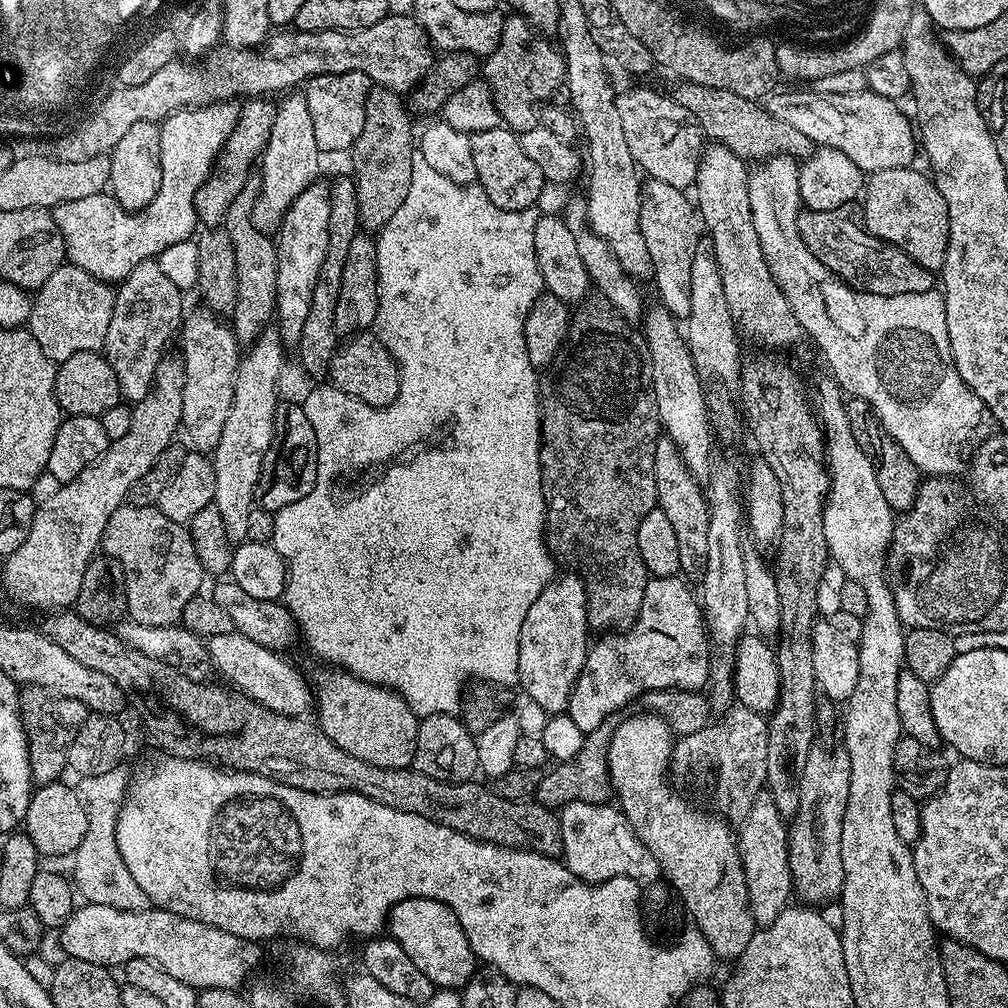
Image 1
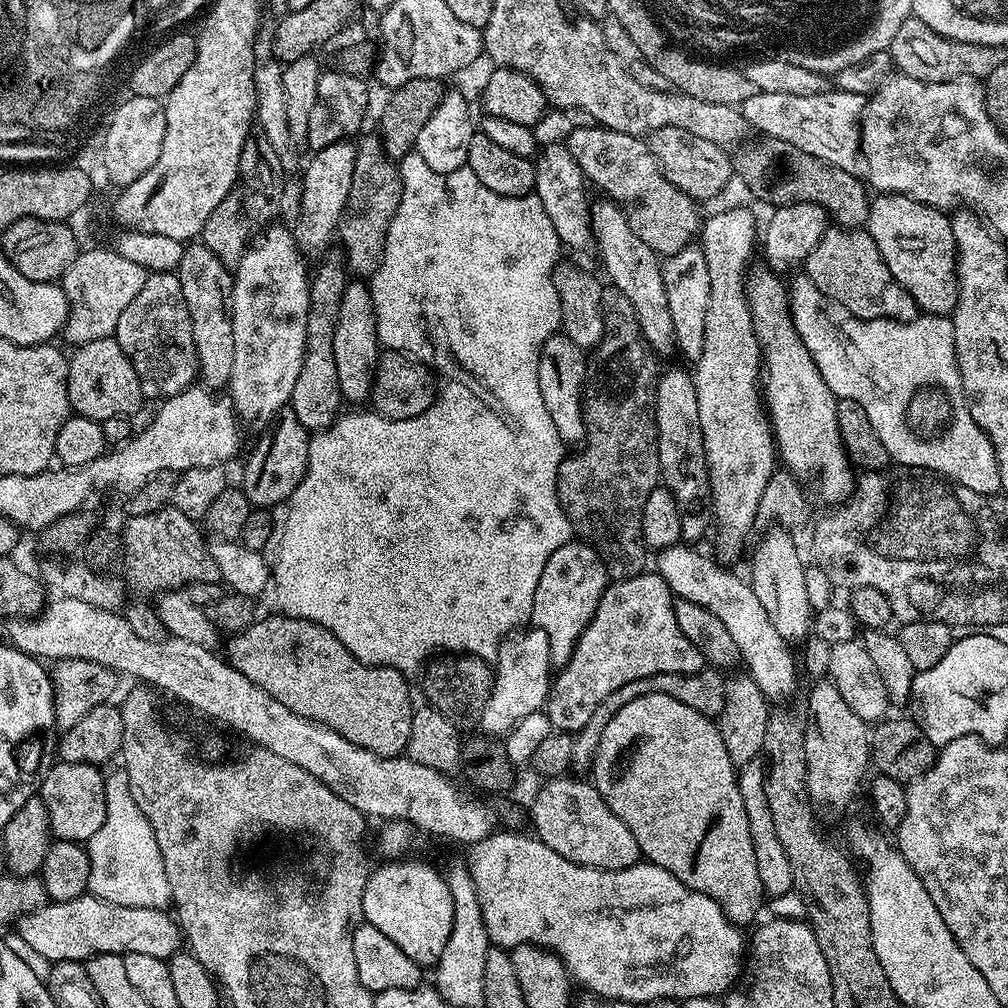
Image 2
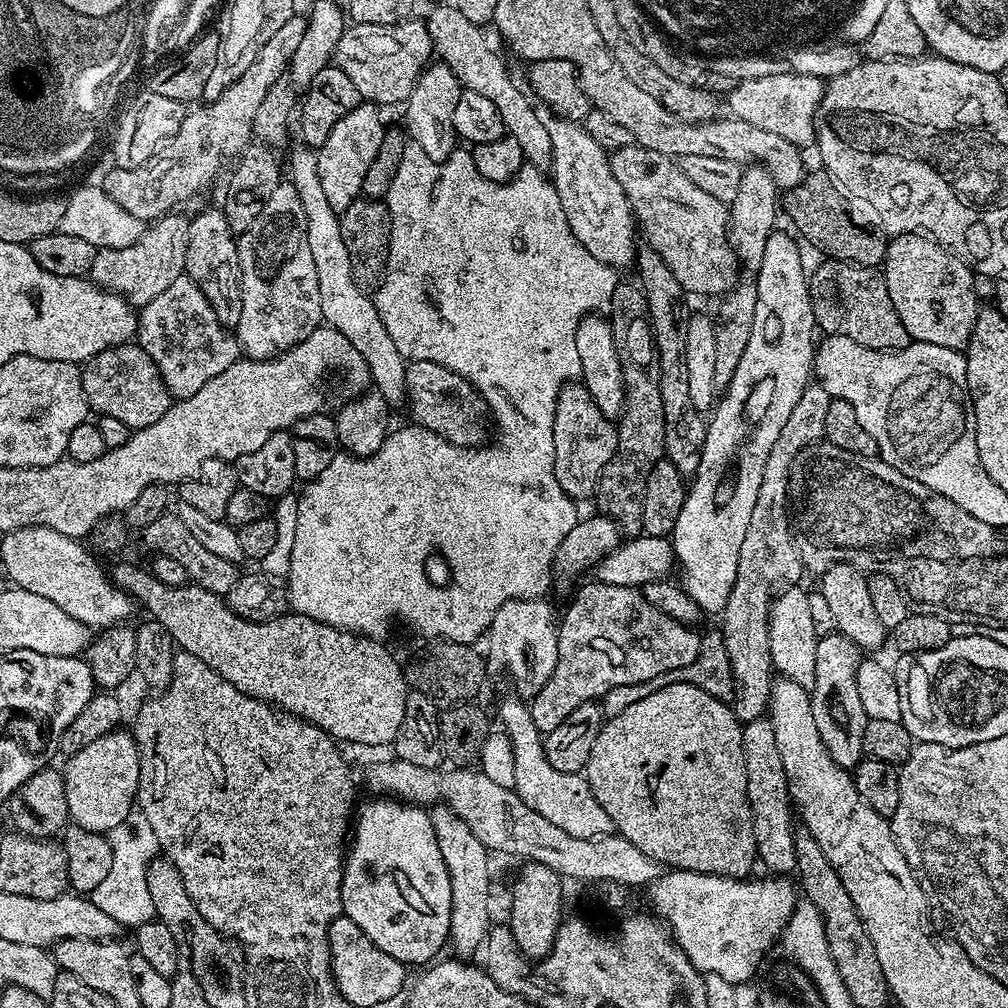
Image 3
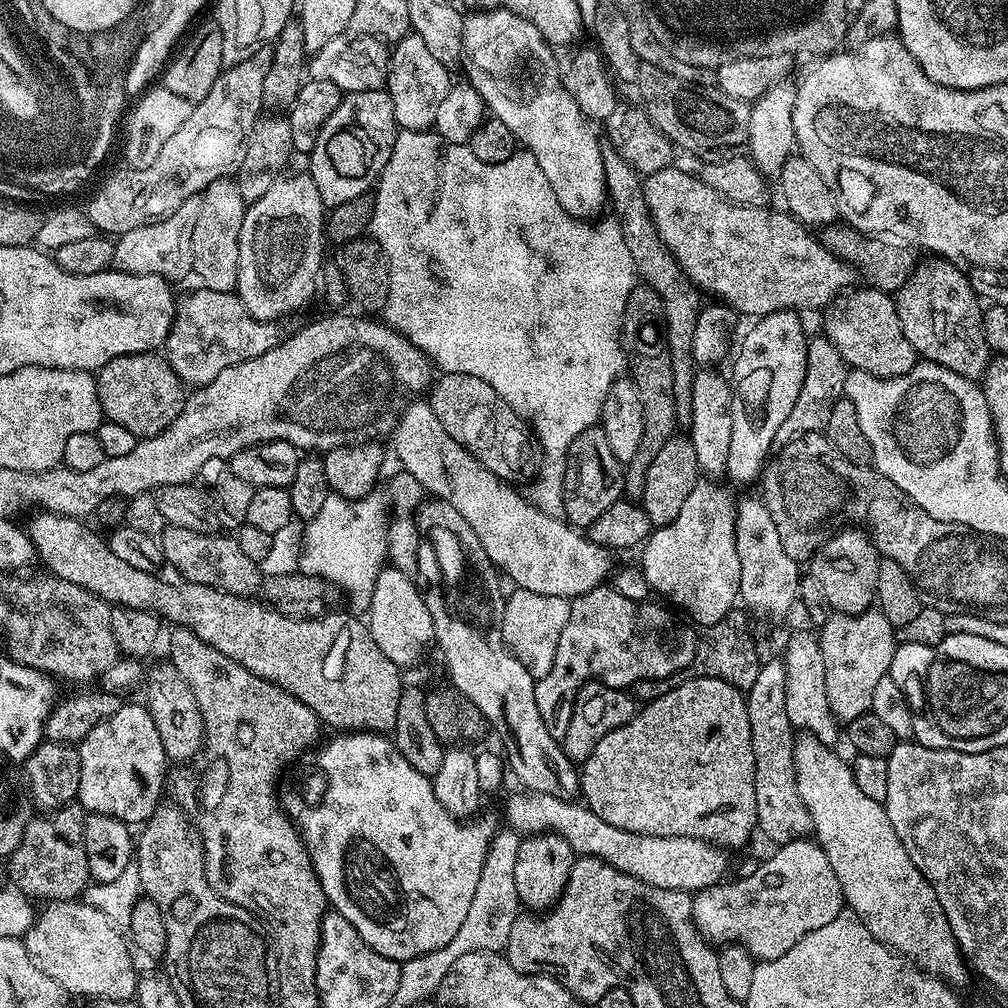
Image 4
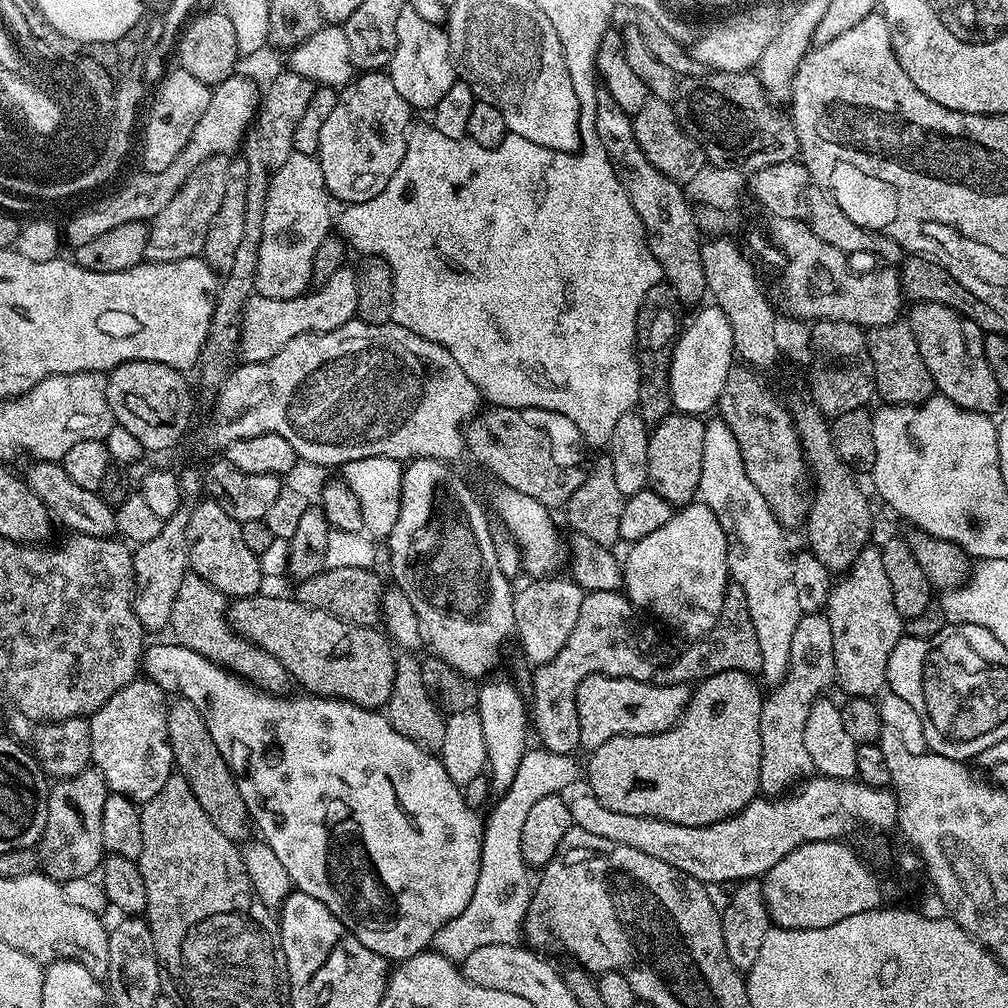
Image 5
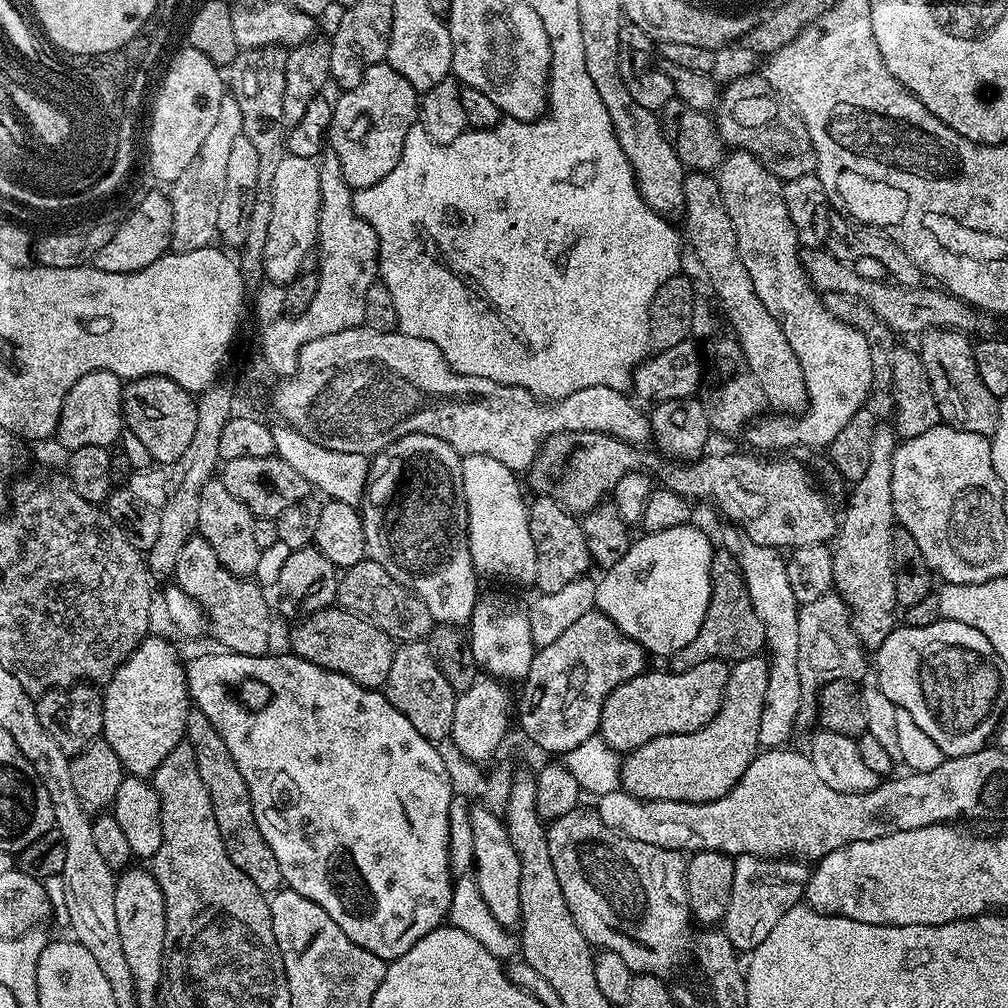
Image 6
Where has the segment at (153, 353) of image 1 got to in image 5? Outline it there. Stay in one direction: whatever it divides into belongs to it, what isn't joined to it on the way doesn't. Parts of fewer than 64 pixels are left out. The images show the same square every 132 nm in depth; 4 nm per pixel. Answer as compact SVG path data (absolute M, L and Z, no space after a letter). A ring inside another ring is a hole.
M343 266L327 279L325 285L292 300L265 300L262 296L253 295L240 314L239 355L249 364L266 362L274 358L290 338L298 338L298 334L325 332L342 326L356 316L357 306L358 278L356 268L352 266Z

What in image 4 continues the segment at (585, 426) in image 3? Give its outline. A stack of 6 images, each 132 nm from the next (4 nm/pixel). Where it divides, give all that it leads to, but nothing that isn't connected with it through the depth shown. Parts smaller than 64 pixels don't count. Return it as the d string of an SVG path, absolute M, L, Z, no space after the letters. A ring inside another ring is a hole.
M597 426L579 432L572 439L572 446L568 450L568 462L564 470L564 514L574 528L588 529L591 524L598 522L598 517L614 502L624 496L624 474L626 468L614 458L610 451L610 442L606 438L603 428Z

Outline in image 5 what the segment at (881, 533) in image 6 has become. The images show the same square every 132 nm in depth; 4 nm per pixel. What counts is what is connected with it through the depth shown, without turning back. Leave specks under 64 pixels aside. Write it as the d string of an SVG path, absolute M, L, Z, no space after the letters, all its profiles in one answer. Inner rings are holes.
M879 547L863 548L847 572L833 583L826 615L834 644L835 683L838 688L840 684L845 697L875 697L885 687L888 679L888 659L896 643L904 636L905 621L904 617L898 614L898 606L894 606L894 590L890 590L890 578L886 578L886 570L882 567Z

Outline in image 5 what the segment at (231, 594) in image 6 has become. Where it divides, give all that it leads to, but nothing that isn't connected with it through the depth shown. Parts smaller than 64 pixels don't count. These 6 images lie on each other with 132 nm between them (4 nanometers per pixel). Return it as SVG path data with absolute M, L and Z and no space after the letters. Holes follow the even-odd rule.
M191 574L185 575L182 586L178 586L178 598L174 598L174 610L170 610L170 632L173 632L175 643L194 650L194 654L202 654L202 658L210 658L218 666L235 672L243 680L253 684L261 692L284 694L293 687L294 681L288 675L286 666L274 658L274 654L266 654L258 645L250 643L245 636L239 636L228 623L229 597L223 596L210 582Z

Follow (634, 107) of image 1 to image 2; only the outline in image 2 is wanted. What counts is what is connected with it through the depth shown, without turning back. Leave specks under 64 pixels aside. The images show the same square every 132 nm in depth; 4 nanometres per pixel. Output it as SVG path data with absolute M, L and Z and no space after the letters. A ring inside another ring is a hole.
M666 126L655 128L647 137L646 143L664 177L694 201L714 199L731 180L734 180L732 156L724 153L727 151L721 145L706 142L706 138L698 138L681 128Z

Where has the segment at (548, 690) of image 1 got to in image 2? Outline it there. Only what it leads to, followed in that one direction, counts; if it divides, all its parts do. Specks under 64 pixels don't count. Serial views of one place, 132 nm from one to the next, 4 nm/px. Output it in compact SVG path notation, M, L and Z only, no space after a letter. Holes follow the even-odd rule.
M579 538L558 546L558 550L550 554L542 569L542 578L538 578L538 590L534 590L530 620L546 634L553 665L563 666L570 654L574 654L574 646L590 618L594 618L594 610L598 610L598 602L609 583L610 573L604 565L604 559L591 544Z

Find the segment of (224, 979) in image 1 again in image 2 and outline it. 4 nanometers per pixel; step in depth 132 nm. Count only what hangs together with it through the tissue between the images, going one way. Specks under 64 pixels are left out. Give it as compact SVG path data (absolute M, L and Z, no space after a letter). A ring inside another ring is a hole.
M89 894L70 902L49 902L43 908L20 917L18 927L22 942L27 942L42 954L42 958L53 962L87 962L91 956L111 952L150 954L159 960L167 960L182 948L182 929L165 909L114 905Z

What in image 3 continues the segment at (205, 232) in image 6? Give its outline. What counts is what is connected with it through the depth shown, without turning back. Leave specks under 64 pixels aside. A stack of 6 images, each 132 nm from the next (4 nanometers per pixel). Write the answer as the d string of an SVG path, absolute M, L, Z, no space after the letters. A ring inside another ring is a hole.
M169 214L160 217L132 246L99 249L92 263L90 279L98 288L106 292L118 292L129 304L143 306L150 298L158 298L174 278L184 275L186 262L186 234L188 220L185 217Z

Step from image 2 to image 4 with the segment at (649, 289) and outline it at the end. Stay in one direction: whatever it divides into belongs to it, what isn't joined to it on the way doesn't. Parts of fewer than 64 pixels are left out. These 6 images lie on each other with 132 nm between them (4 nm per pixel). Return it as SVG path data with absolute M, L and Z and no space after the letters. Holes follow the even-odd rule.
M506 7L493 8L490 12L469 11L464 16L464 25L462 26L462 38L460 39L460 58L462 61L462 69L466 75L467 83L472 85L474 90L478 90L478 94L484 100L484 107L495 119L501 120L508 127L510 134L516 136L517 141L527 151L534 154L534 158L538 158L538 166L542 166L542 172L546 174L546 178L550 181L550 186L554 186L554 194L565 210L572 216L577 216L580 220L591 221L593 218L599 217L600 211L609 203L608 186L606 182L606 174L604 173L604 159L602 158L602 140L596 137L593 121L584 115L583 110L578 106L578 102L574 102L574 98L566 90L564 85L564 77L562 75L562 64L556 61L553 45L545 40L542 33L538 30L538 26L534 26L534 22L527 20L525 16L510 11Z

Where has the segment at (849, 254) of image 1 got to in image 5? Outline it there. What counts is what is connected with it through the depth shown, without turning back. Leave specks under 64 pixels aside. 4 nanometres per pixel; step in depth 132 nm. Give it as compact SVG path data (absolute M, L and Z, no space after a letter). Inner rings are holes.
M899 319L892 324L867 329L866 335L876 396L884 399L881 401L885 405L920 404L933 395L932 375L926 370L926 362L922 362L922 354L918 354L918 342L908 323Z

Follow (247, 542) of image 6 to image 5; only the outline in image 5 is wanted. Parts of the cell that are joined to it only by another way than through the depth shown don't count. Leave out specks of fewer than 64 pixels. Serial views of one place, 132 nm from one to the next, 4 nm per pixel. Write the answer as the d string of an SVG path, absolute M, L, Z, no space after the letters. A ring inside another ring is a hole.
M204 498L200 502L197 508L191 509L190 522L186 522L186 550L191 575L210 582L214 590L229 598L257 595L263 589L260 587L266 583L266 577L260 569L260 557L247 548L242 538L242 524L230 518L216 500Z

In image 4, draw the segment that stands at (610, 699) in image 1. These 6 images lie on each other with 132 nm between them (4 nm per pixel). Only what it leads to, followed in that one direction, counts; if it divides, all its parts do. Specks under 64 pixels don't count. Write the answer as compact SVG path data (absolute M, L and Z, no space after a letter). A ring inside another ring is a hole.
M610 586L572 597L570 618L566 618L566 626L562 626L554 666L550 666L550 674L539 677L534 686L538 715L554 739L563 741L576 695L589 680L628 690L639 680L666 680L675 672L691 669L698 643L697 629L687 628L667 612L667 607L659 608L652 603L622 598L622 594Z

